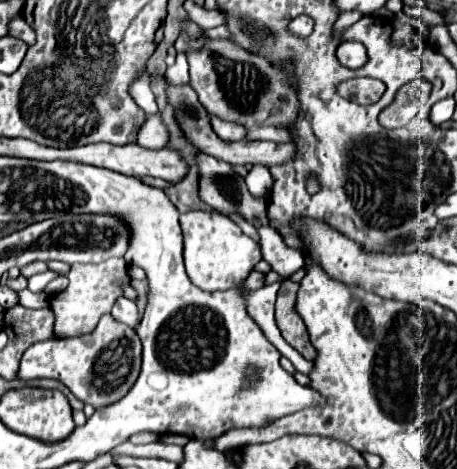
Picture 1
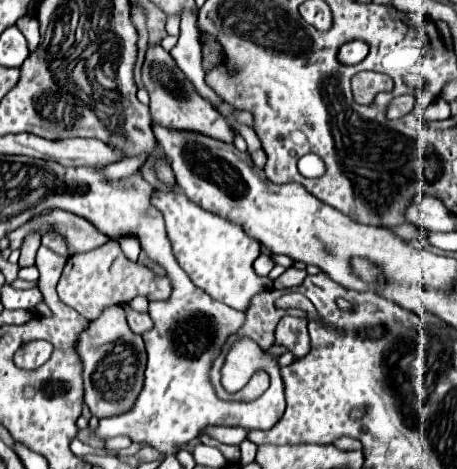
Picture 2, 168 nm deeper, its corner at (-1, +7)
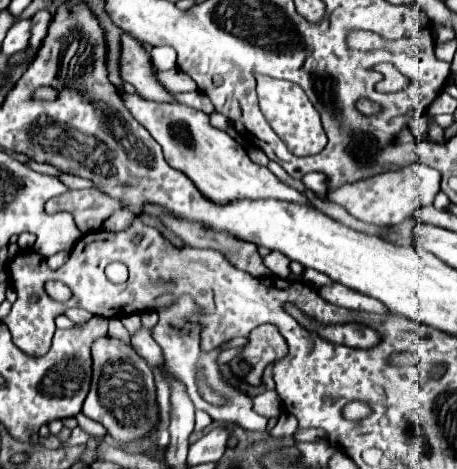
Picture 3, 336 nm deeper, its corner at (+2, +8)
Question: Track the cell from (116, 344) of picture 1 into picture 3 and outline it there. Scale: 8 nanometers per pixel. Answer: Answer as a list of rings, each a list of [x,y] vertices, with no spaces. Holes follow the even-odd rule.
[[[110,336],[94,340],[92,360],[92,386],[90,394],[84,400],[82,414],[100,422],[106,428],[108,436],[112,436],[120,446],[148,438],[158,424],[154,374],[148,364],[140,360],[132,346]]]

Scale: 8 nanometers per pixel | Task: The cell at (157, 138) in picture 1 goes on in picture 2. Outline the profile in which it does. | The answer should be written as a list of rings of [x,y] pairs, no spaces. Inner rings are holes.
[[[146,157],[129,158],[111,165],[97,168],[103,169],[103,173],[105,173],[107,177],[111,177],[112,179],[121,179],[139,171],[145,161]]]

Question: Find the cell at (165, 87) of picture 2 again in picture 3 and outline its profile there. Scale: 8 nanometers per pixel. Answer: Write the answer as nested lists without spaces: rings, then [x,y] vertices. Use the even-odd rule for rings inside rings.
[[[128,34],[120,36],[120,76],[124,82],[134,84],[136,92],[146,100],[172,102],[170,92],[154,76],[154,66],[148,52]]]

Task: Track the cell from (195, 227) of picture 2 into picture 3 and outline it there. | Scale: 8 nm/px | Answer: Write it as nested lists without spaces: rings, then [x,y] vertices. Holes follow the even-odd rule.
[[[60,174],[58,176],[60,178],[60,182],[64,182],[68,188],[90,188],[92,186],[92,182],[88,182],[88,180],[84,180],[84,178],[80,178],[80,176],[72,176],[72,174]]]

